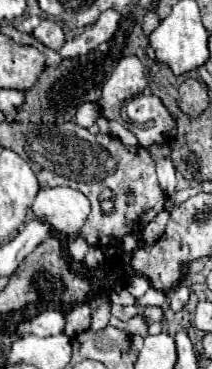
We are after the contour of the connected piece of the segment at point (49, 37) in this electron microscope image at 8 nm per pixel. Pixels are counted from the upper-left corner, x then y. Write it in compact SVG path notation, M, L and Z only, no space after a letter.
M41 20L41 24L33 30L33 36L51 50L59 50L65 44L65 34L55 20Z

